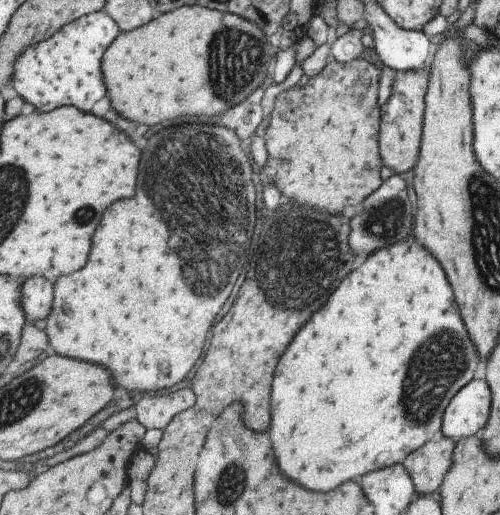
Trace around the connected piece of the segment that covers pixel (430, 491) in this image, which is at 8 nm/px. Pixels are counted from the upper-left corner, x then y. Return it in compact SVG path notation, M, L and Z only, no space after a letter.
M441 432L423 448L416 450L411 456L408 456L403 466L411 474L418 494L434 495L440 491L440 488L444 485L446 476L452 469L457 444L457 440L447 438Z

